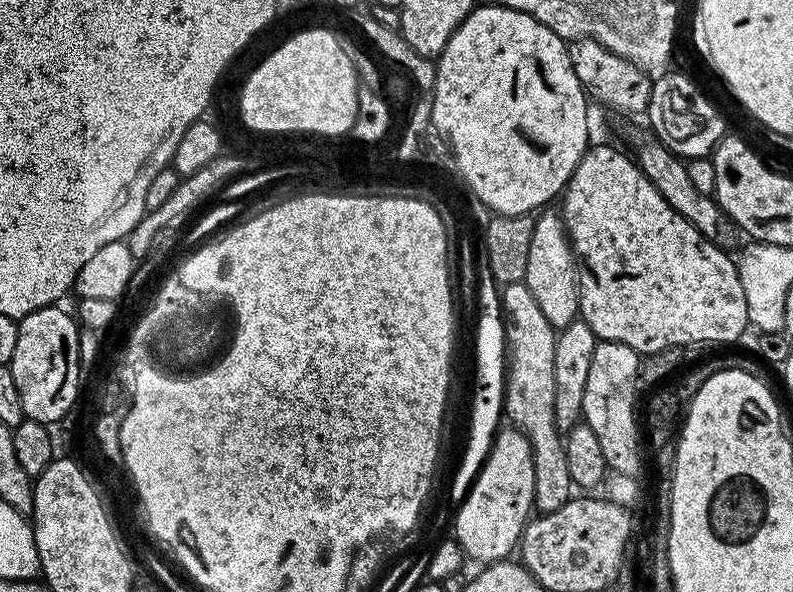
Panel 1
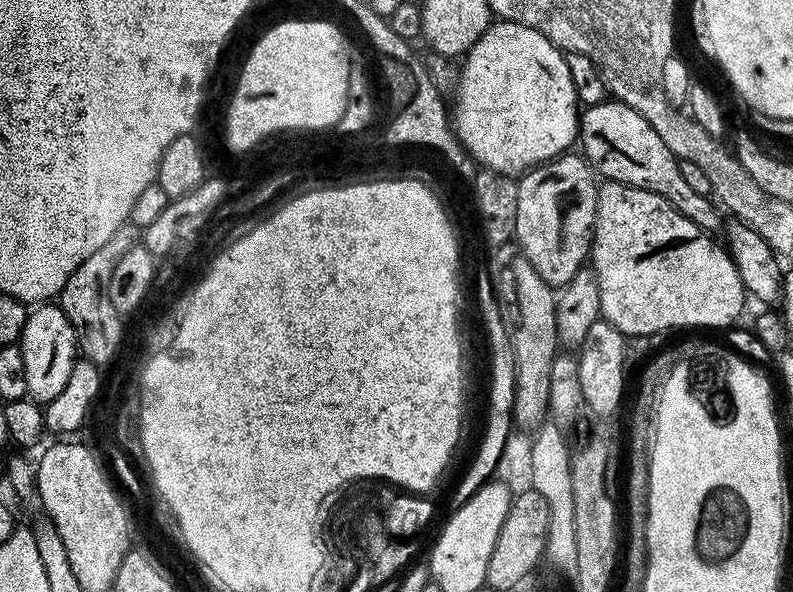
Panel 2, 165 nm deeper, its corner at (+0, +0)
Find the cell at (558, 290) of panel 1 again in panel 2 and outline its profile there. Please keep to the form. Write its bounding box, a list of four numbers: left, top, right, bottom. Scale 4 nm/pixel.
[514,154,598,290]

